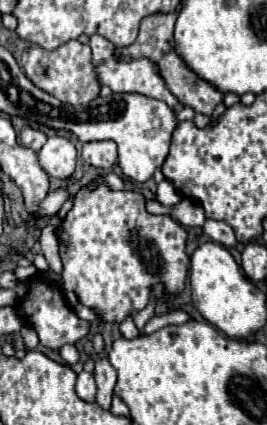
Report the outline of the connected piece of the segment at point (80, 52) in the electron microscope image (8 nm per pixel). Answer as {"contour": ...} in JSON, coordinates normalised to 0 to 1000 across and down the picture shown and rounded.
{"contour":[[[258,96],[199,120],[169,120],[161,111],[109,111],[79,129],[79,148],[94,176],[184,224],[258,242],[258,247],[318,247],[371,224],[371,191],[363,172],[341,153],[341,115],[333,106],[303,106],[296,96]]]}

